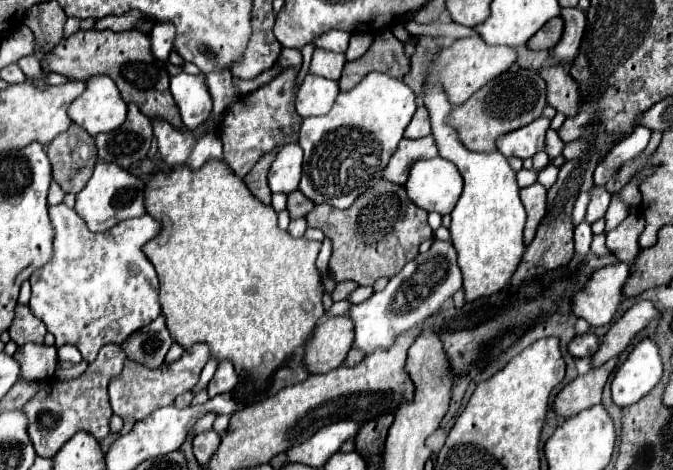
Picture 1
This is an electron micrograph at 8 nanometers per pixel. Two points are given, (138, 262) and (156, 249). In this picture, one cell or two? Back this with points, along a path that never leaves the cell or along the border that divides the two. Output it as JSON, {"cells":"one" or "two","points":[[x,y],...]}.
{"cells":"two","points":[[160,222],[160,234],[156,235],[154,239],[148,241],[142,247],[142,251],[156,268],[159,282]]}

